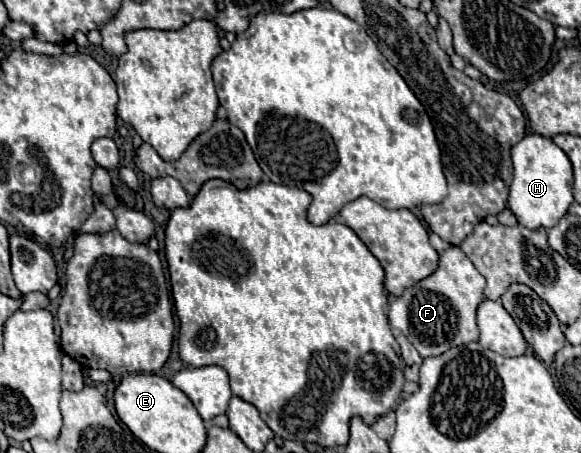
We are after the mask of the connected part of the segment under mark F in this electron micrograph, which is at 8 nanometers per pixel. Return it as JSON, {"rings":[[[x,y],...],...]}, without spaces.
{"rings":[[[449,246],[439,256],[439,266],[431,276],[413,284],[395,302],[391,302],[387,314],[389,324],[401,330],[423,358],[439,356],[453,346],[461,346],[479,338],[475,310],[483,300],[483,288],[485,278],[475,264],[471,264],[461,248]]]}

